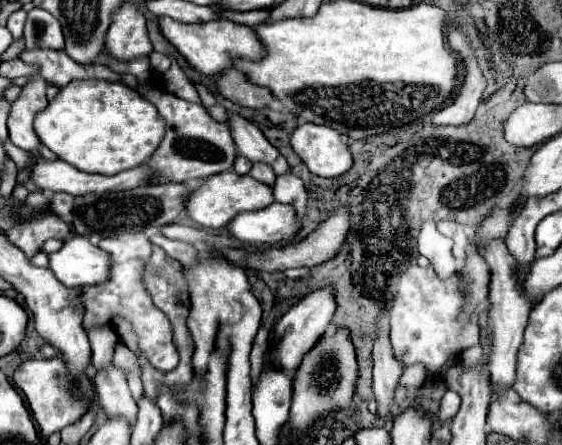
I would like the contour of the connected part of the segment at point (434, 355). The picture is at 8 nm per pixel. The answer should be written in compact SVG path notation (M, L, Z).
M410 267L402 277L396 293L394 307L390 311L390 341L394 355L404 363L424 363L428 371L438 371L450 355L478 345L478 321L476 313L468 325L456 321L462 311L464 299L458 293L458 275L440 281L432 267Z

